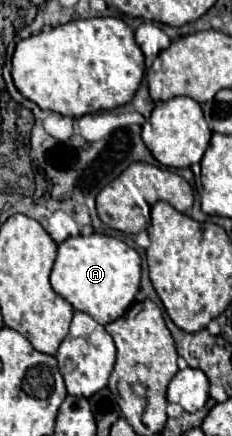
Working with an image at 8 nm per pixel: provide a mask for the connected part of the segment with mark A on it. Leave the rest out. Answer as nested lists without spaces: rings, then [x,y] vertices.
[[[75,236],[57,248],[55,266],[51,272],[53,290],[63,296],[75,310],[87,312],[95,322],[109,324],[123,316],[139,292],[141,256],[125,242],[105,236]]]

